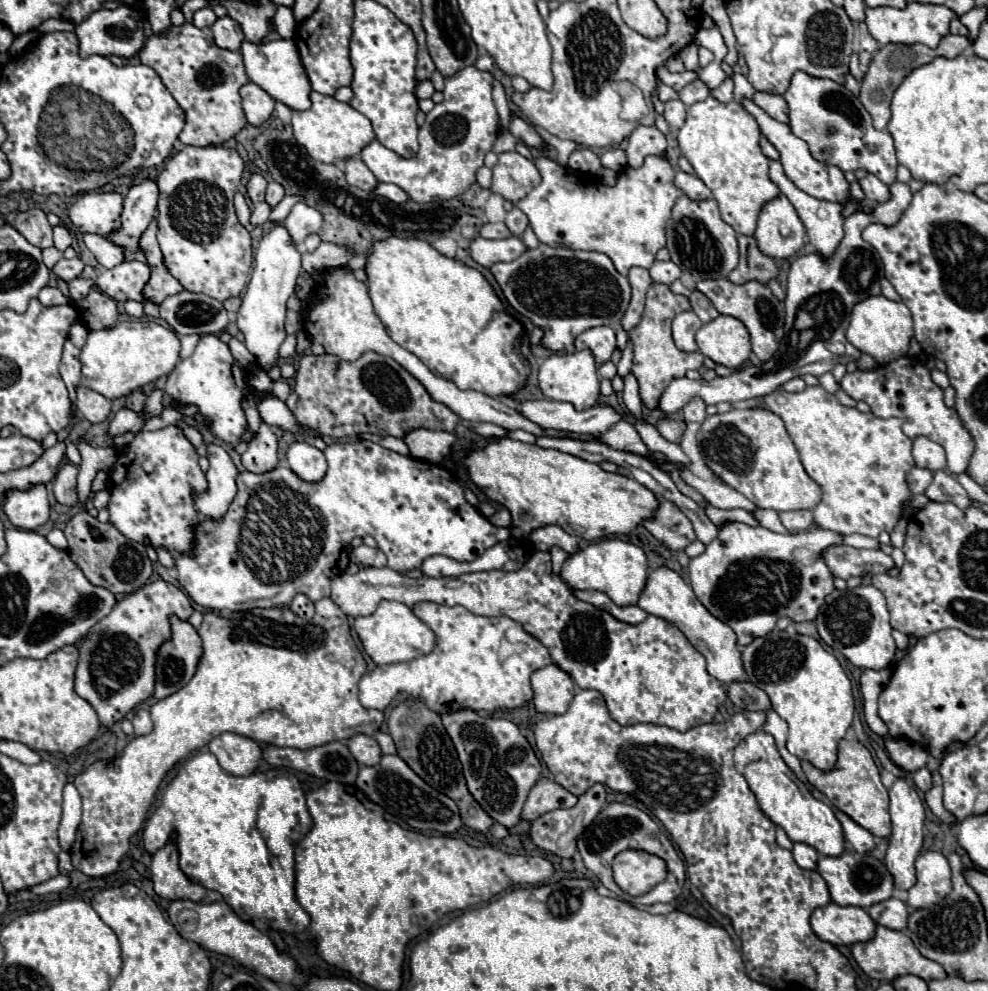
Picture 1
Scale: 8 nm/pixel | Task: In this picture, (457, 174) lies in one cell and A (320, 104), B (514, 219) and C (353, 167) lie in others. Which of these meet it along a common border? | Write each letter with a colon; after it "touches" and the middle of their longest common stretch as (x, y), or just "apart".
A: touches (366, 146)
B: apart
C: touches (369, 168)

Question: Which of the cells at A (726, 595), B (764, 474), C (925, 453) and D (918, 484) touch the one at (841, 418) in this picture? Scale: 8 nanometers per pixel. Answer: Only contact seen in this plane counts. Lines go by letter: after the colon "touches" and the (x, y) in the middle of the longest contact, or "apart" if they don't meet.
A: touches (826, 528)
B: touches (797, 449)
C: touches (911, 453)
D: touches (906, 482)

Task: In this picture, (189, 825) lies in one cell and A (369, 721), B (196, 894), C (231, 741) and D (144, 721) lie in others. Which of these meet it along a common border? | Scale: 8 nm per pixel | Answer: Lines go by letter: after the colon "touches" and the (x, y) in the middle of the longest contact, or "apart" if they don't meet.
A: touches (191, 754)
B: touches (182, 869)
C: touches (223, 768)
D: apart

